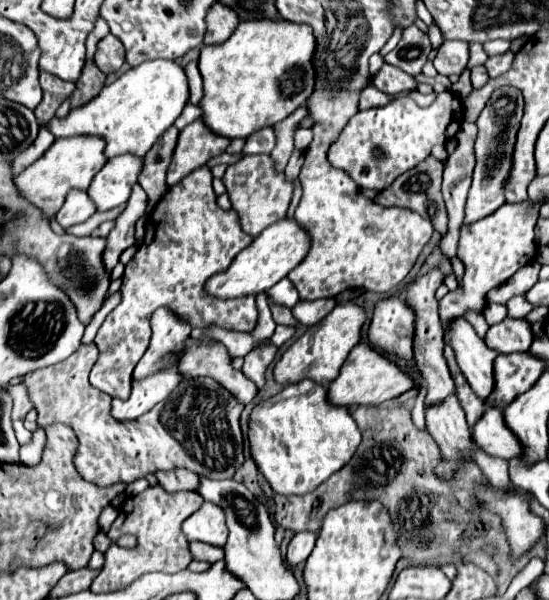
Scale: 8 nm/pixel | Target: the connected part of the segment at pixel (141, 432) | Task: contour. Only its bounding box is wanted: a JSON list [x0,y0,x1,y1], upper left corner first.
[21,343,243,487]

